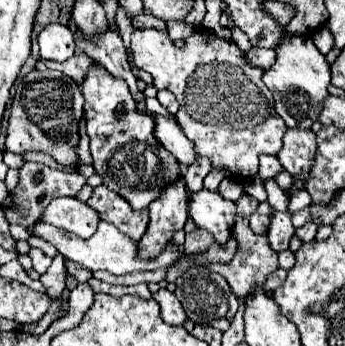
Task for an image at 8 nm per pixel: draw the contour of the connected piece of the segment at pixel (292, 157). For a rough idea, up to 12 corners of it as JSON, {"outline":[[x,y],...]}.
{"outline":[[287,129],[277,153],[283,169],[307,181],[317,153],[311,129]]}

